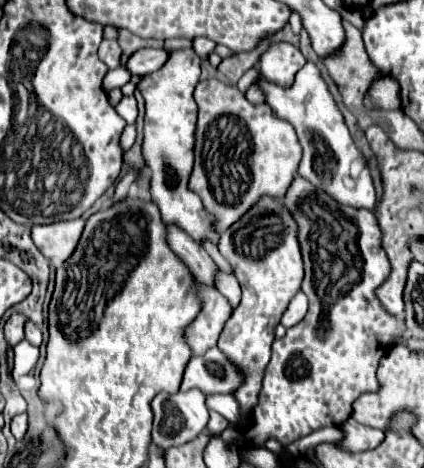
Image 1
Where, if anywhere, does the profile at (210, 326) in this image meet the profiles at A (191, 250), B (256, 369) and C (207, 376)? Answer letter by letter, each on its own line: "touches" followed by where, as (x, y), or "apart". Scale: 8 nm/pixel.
A: touches (203, 282)
B: touches (223, 326)
C: touches (205, 352)

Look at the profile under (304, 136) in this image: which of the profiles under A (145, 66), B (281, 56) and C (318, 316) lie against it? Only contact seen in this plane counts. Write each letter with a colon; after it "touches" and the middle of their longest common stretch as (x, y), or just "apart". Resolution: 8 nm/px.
A: apart
B: touches (280, 85)
C: touches (330, 194)

